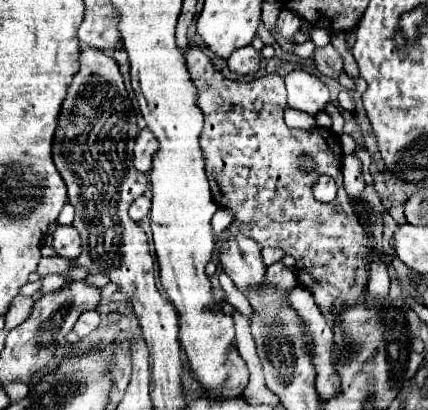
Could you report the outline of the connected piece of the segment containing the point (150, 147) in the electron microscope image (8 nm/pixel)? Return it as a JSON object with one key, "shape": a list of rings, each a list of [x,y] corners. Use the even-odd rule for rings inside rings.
{"shape":[[[142,129],[136,141],[136,147],[134,147],[134,167],[140,173],[148,173],[152,167],[152,157],[156,155],[158,149],[160,145],[154,133],[150,133],[150,129]]]}

